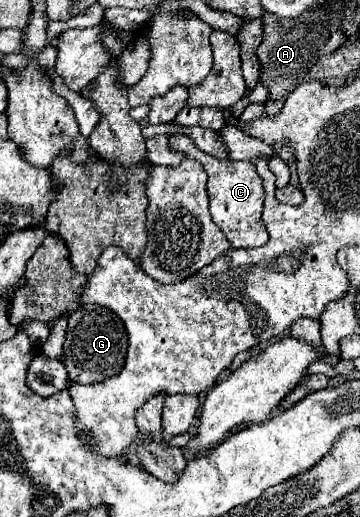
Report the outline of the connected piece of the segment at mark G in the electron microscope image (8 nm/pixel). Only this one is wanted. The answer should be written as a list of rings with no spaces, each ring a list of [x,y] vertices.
[[[84,304],[68,316],[62,364],[66,366],[72,382],[96,384],[110,376],[116,376],[124,368],[126,348],[128,348],[126,328],[122,320],[108,308],[96,304]]]

